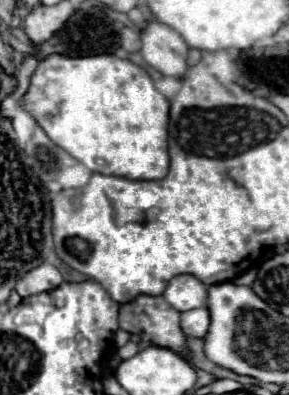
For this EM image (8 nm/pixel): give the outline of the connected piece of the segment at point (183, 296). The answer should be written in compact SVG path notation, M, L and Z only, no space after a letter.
M182 274L182 276L176 276L174 280L170 280L170 284L164 292L164 298L178 312L186 312L186 310L206 306L208 288L196 276Z

